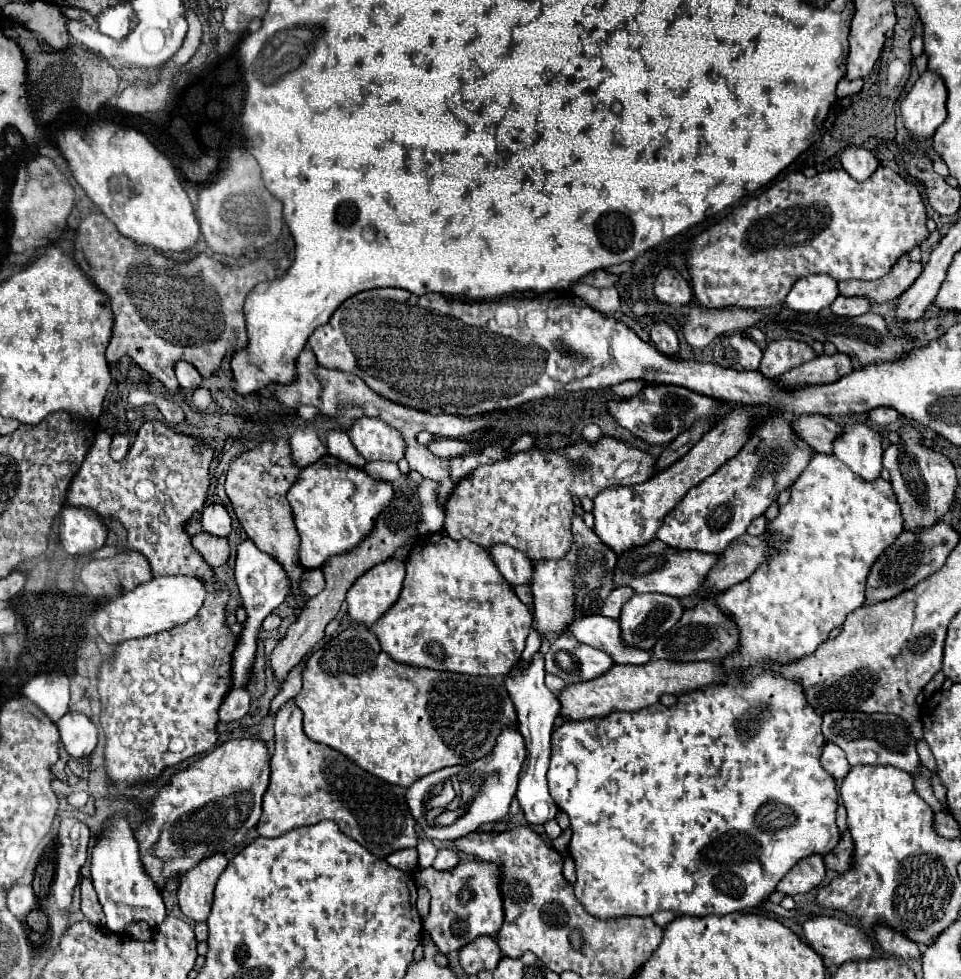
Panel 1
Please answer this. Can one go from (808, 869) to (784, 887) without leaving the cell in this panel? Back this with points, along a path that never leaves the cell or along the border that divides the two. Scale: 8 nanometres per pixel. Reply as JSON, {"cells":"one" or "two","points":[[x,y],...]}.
{"cells":"one","points":[[800,888]]}

